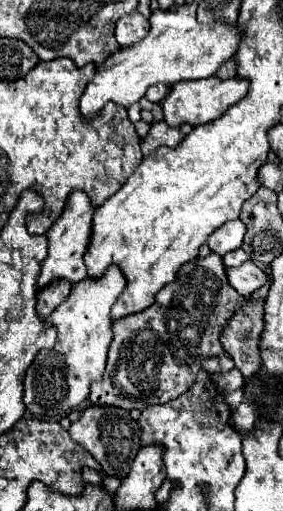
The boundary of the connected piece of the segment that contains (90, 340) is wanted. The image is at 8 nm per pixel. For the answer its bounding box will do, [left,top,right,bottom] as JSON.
[23,270,125,420]

